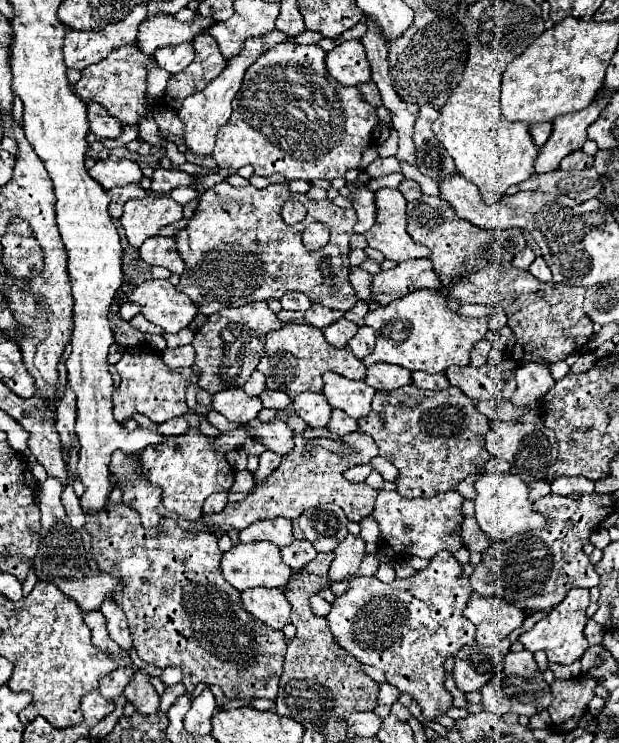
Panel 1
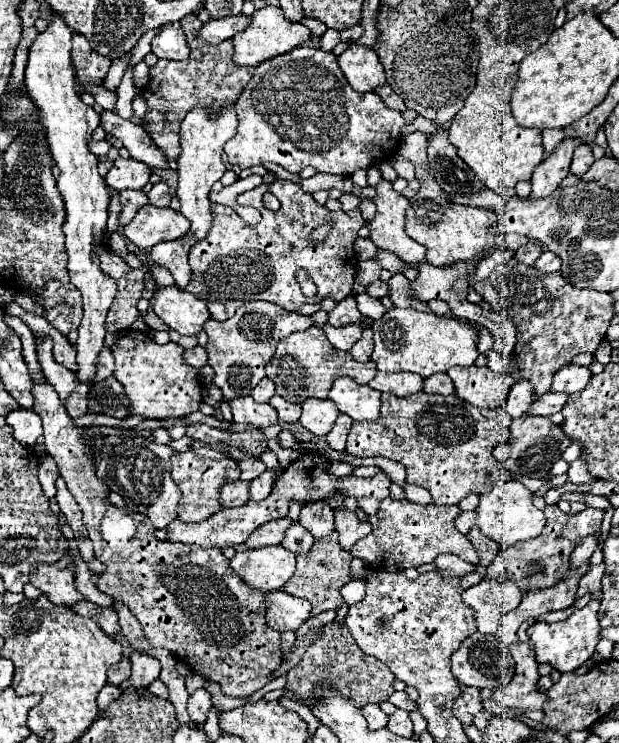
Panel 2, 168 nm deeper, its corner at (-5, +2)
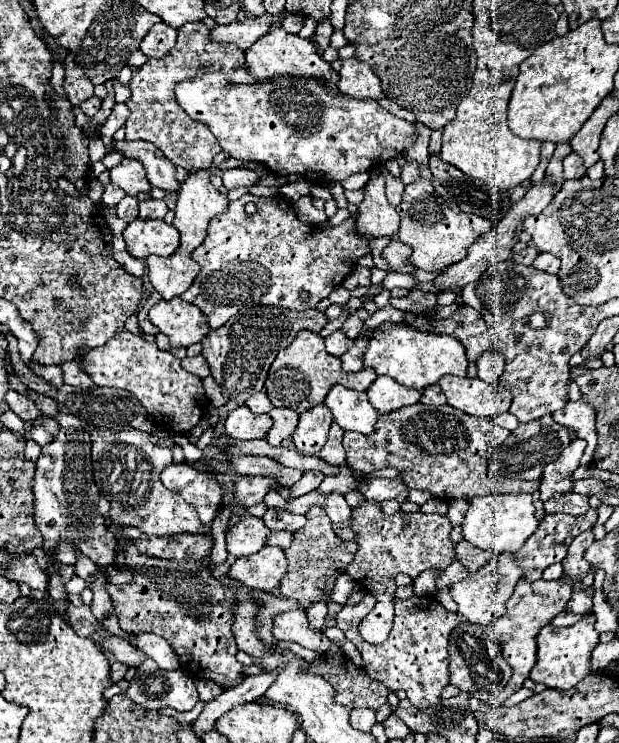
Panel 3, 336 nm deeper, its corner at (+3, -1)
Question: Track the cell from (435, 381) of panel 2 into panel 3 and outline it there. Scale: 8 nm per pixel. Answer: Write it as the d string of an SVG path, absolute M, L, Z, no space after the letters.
M434 384L434 386L428 386L424 392L422 392L422 404L434 404L434 406L440 406L440 404L446 404L446 396L442 394L440 386Z

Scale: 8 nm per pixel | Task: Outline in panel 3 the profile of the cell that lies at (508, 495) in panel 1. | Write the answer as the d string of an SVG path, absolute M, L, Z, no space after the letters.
M488 494L476 496L470 500L470 508L462 522L462 536L476 548L490 550L492 554L502 552L518 552L522 544L534 534L538 528L538 520L534 516L532 494Z

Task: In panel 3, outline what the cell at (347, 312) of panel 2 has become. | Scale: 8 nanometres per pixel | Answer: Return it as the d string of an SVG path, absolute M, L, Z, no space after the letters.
M364 308L356 310L352 316L346 318L346 322L344 322L344 326L342 326L342 332L344 332L348 338L352 338L352 340L360 338L360 336L364 334L364 320L366 320L368 316L370 316L370 314L368 314Z

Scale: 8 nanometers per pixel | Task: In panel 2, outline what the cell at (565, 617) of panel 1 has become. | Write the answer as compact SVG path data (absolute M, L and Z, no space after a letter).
M592 599L588 605L576 609L568 619L558 621L558 623L534 623L528 627L528 637L530 643L536 649L536 659L538 663L550 663L554 669L560 673L574 671L580 667L586 659L594 655L594 647L600 641L600 625L598 625L598 607L600 601Z

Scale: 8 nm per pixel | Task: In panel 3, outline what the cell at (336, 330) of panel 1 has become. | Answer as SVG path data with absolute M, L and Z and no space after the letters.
M338 330L338 332L334 332L332 336L326 338L326 352L332 354L332 356L342 356L352 346L354 346L354 342L342 330Z

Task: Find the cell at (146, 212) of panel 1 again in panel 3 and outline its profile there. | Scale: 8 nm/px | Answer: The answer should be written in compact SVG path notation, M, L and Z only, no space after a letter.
M136 218L124 230L126 250L138 258L146 260L148 256L172 256L178 250L178 230L164 220L140 220Z

